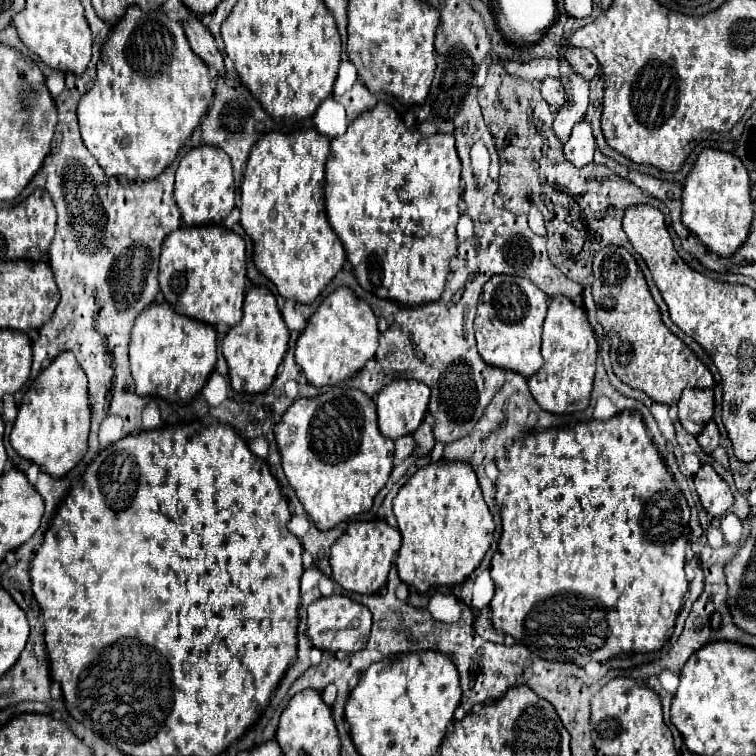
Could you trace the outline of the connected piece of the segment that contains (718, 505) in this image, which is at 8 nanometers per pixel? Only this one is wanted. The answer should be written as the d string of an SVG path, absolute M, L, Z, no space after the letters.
M703 464L695 474L695 490L703 508L715 518L723 518L733 506L729 484L713 470L711 464Z

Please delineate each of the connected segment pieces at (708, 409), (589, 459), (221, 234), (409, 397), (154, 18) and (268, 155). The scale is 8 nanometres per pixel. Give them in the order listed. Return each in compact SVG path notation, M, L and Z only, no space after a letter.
M691 388L681 394L679 400L679 422L683 428L699 436L705 428L705 424L713 418L715 402L713 402L713 390L701 390L701 388Z
M619 412L609 420L589 420L577 426L549 428L543 432L531 432L523 442L515 442L503 458L497 460L499 478L495 480L495 500L501 508L503 534L499 548L491 560L491 578L495 582L495 596L491 600L493 626L513 636L535 656L549 662L571 662L577 666L587 666L589 662L605 662L611 656L621 656L625 652L653 652L663 646L665 640L673 636L675 618L683 604L683 594L689 588L685 578L685 548L689 544L689 506L669 474L663 458L657 454L655 444L645 432L645 424L639 412Z
M181 226L163 240L159 284L165 300L175 308L175 312L183 316L207 322L211 326L235 326L241 320L245 280L245 240L225 226Z
M393 380L387 384L375 400L381 434L391 440L413 434L427 414L429 394L429 388L415 380Z
M131 6L127 8L125 16L113 26L111 36L107 38L107 42L103 44L101 50L101 60L97 64L97 78L91 86L91 90L79 100L79 108L77 108L77 116L79 116L79 128L81 128L81 138L83 144L87 146L87 150L95 156L95 160L99 162L99 166L105 170L107 176L127 176L129 180L151 180L157 178L177 156L179 148L183 146L183 142L193 134L195 126L201 122L201 118L205 116L209 104L213 100L213 88L211 88L211 68L189 48L189 42L185 38L185 32L181 28L181 24L177 20L171 20L163 10L153 10L153 12L143 12L139 6Z
M315 128L297 130L291 134L269 132L251 148L247 168L241 184L241 226L255 244L255 266L275 286L279 296L301 304L311 304L341 270L345 250L341 240L329 226L325 214L325 162L331 152L331 138L319 134Z

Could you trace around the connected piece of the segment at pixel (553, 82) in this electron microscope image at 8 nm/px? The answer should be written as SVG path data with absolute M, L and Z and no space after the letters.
M545 78L541 82L541 94L553 110L557 110L565 102L565 88L557 78Z

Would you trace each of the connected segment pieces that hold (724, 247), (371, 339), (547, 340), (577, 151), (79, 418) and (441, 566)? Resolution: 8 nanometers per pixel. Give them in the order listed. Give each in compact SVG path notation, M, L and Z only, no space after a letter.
M713 148L701 150L683 184L683 194L681 194L683 226L691 230L709 252L715 252L717 256L735 254L735 250L747 238L753 216L749 190L751 184L747 168L737 156Z
M341 286L333 290L307 320L307 326L297 340L295 360L313 386L333 386L363 370L365 362L375 356L377 338L377 316L369 302L355 296L349 286Z
M567 296L551 298L547 318L543 324L543 368L529 378L531 394L537 404L553 414L565 412L581 412L589 404L595 362L597 362L597 340L593 328L587 322L587 314L583 308L575 306Z
M579 122L575 124L571 138L567 140L567 144L563 146L565 158L575 164L577 168L587 166L593 162L593 152L595 152L595 138L593 138L593 130L589 122Z
M61 352L25 392L9 440L19 456L35 462L43 472L61 478L87 452L89 418L87 376L71 352Z
M441 460L419 470L393 498L393 514L403 538L395 560L399 578L419 592L469 578L489 550L495 532L475 470L467 462Z

